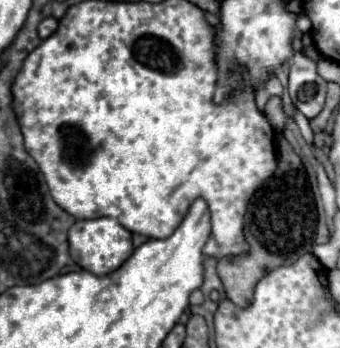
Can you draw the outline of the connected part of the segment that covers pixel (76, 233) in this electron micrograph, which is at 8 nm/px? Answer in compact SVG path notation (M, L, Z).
M98 217L98 219L84 219L76 221L74 227L68 231L68 243L70 243L70 255L72 259L86 271L102 277L110 271L118 269L132 253L132 233L124 229L116 219L112 217Z

